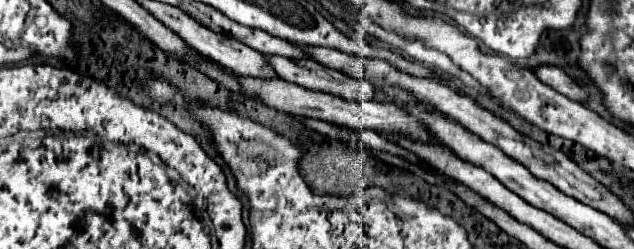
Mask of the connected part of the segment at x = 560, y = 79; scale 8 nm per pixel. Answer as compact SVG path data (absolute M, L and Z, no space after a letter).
M539 65L533 69L535 77L541 79L545 85L553 87L555 91L567 95L569 99L573 101L585 101L587 99L587 93L571 79L567 77L559 67L553 67L553 65Z

